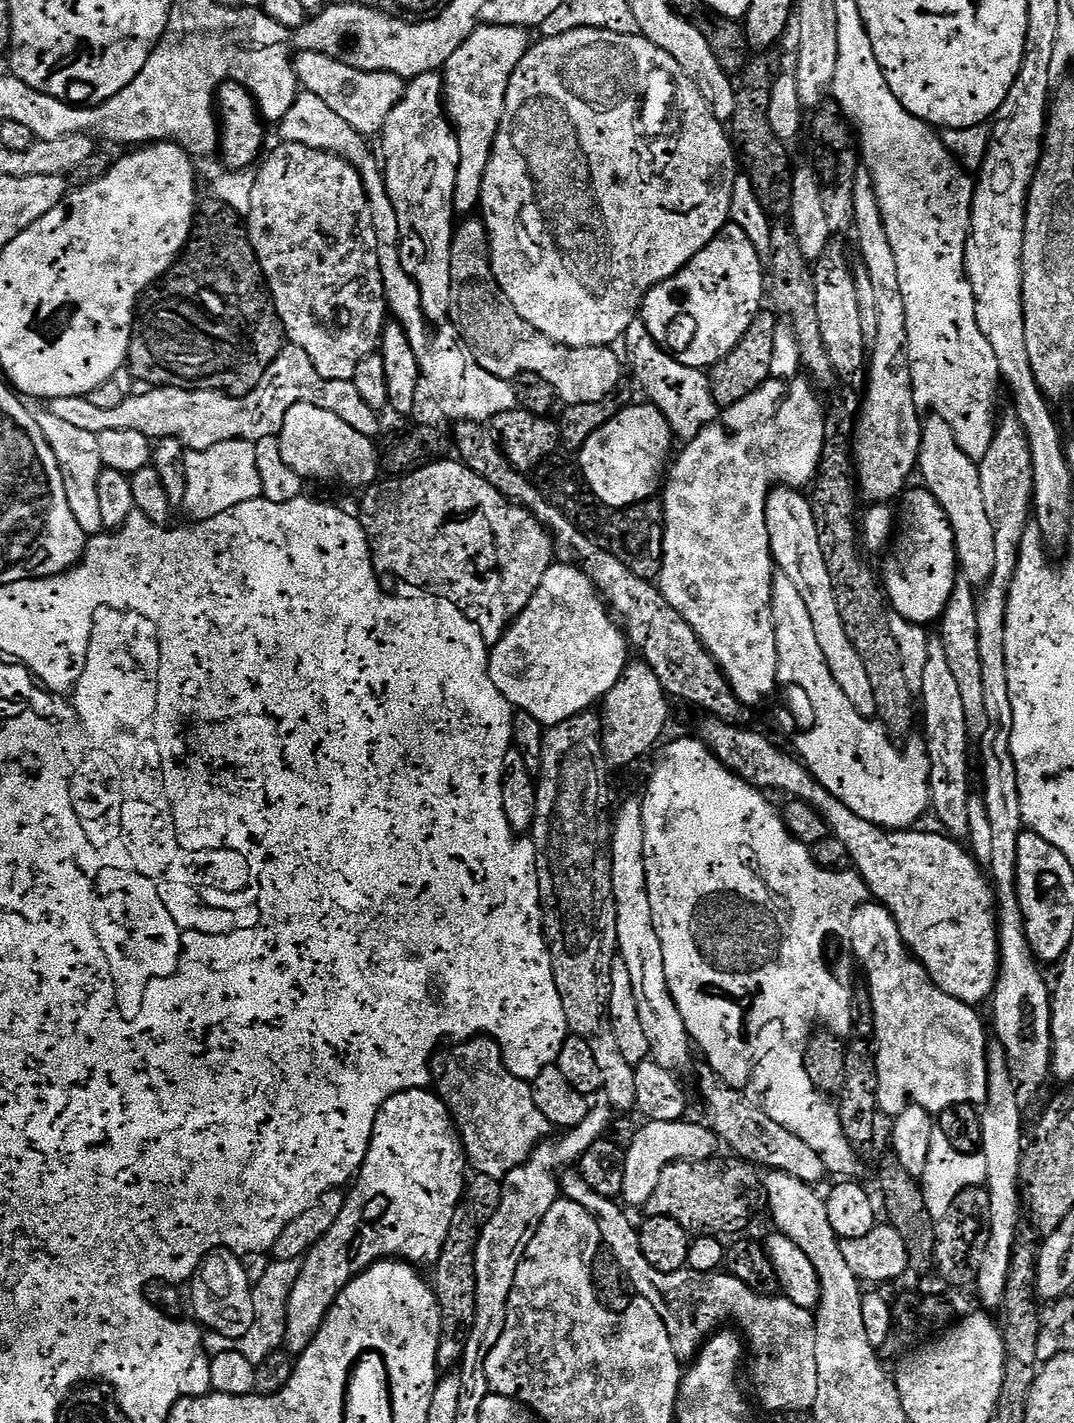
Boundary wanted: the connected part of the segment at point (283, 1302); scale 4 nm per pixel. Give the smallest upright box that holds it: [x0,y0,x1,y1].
[211,1259,303,1366]

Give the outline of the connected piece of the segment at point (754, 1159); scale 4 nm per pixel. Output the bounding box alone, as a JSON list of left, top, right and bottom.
[700,1078,826,1185]

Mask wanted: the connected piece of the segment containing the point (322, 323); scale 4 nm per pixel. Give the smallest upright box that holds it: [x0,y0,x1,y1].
[246,143,386,382]

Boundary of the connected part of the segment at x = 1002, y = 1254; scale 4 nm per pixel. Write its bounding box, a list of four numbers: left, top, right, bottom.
[975,1039,1024,1309]

